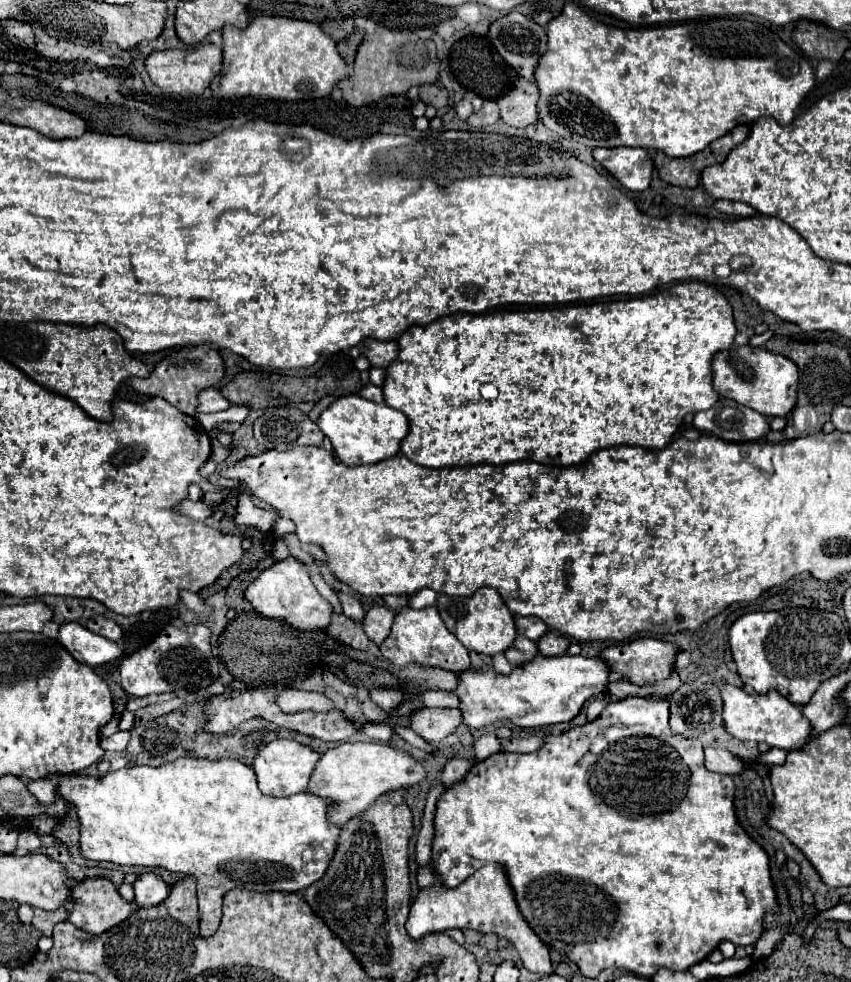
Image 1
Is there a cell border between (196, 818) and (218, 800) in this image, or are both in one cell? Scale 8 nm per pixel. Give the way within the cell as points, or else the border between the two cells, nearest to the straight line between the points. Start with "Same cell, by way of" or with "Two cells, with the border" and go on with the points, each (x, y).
Same cell, by way of (215, 820)

